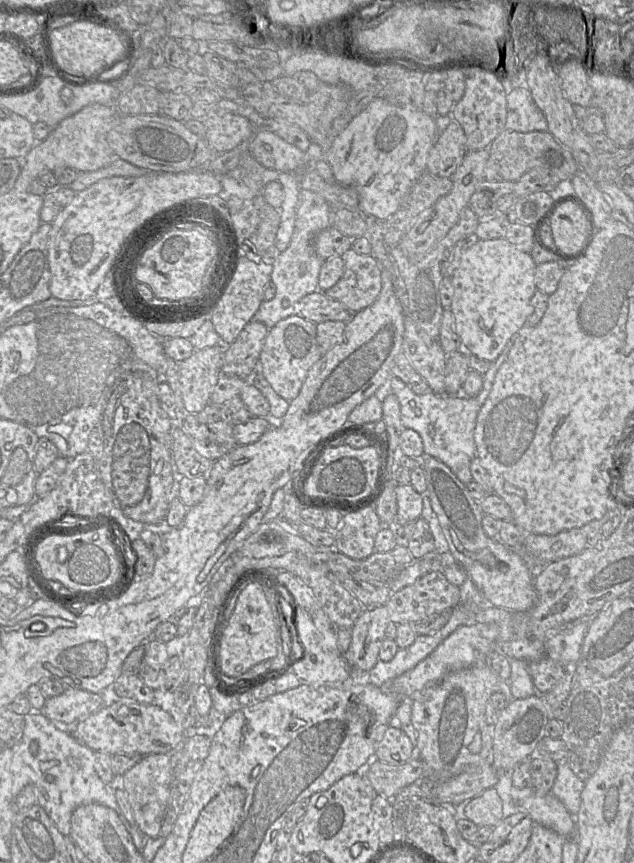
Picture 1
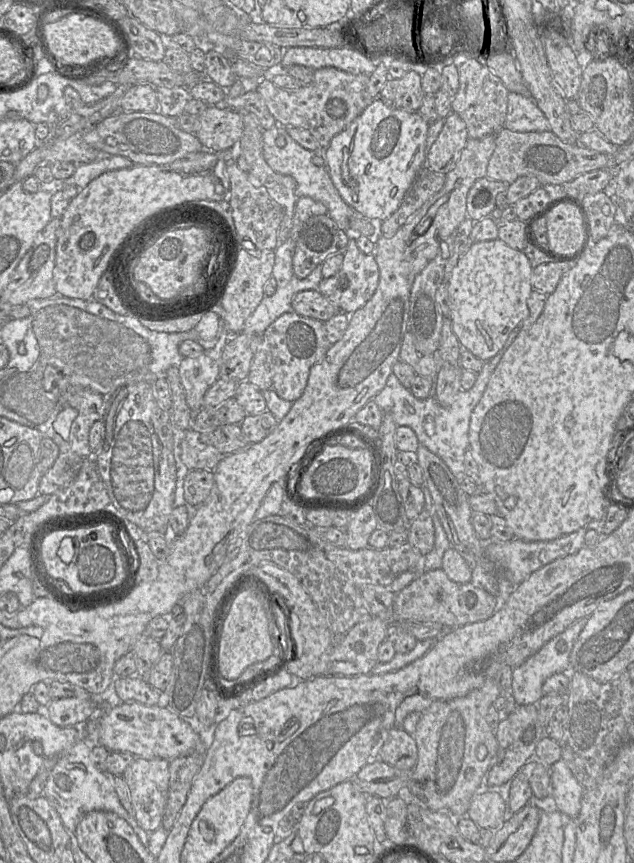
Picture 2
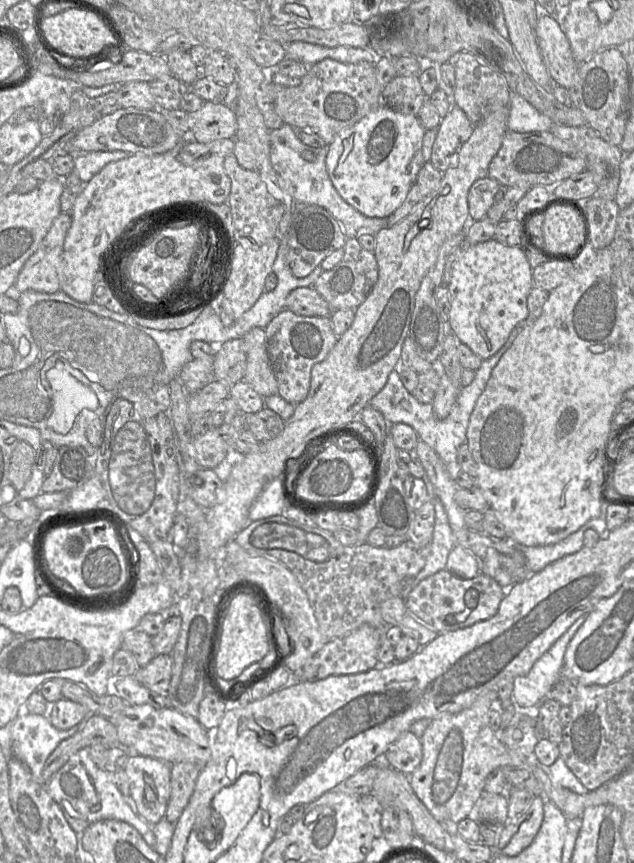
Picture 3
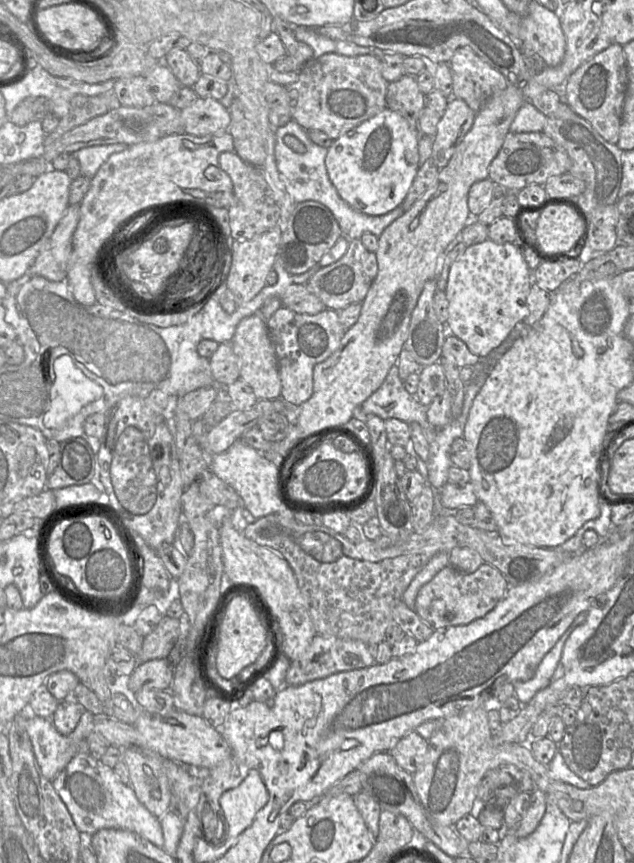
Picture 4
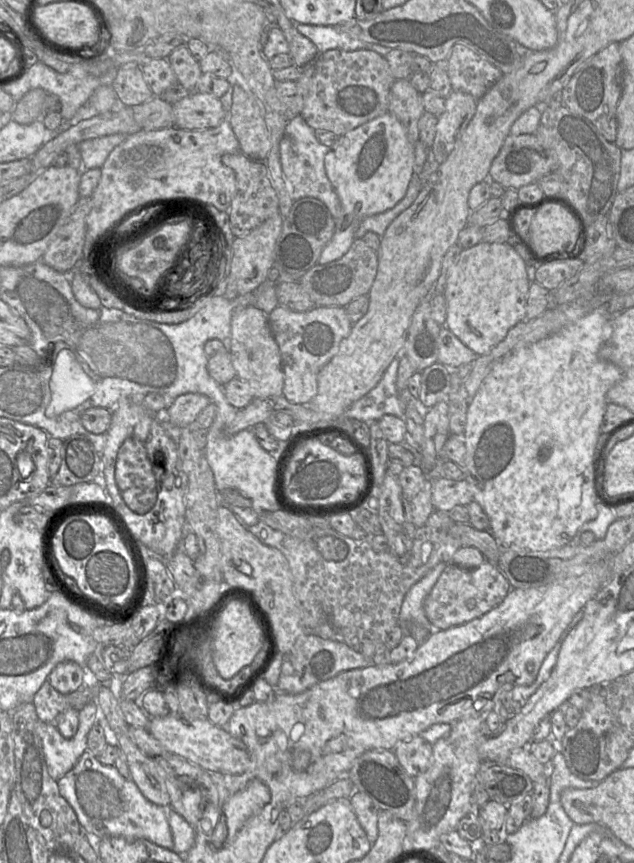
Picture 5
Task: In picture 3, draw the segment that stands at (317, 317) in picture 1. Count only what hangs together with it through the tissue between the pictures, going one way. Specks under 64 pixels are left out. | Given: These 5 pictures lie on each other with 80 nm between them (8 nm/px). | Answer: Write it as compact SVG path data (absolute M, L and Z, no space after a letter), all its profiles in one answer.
M314 286L292 290L286 298L286 309L300 316L330 317L333 312Z

